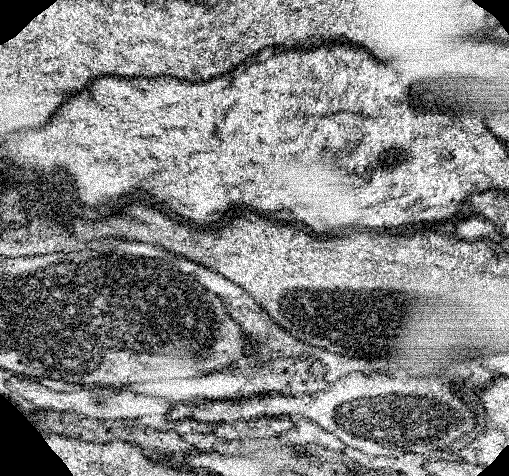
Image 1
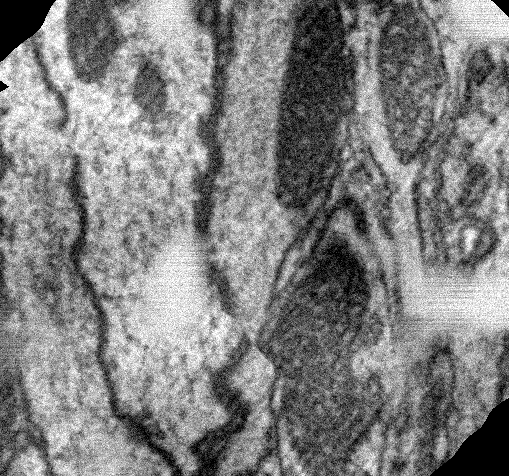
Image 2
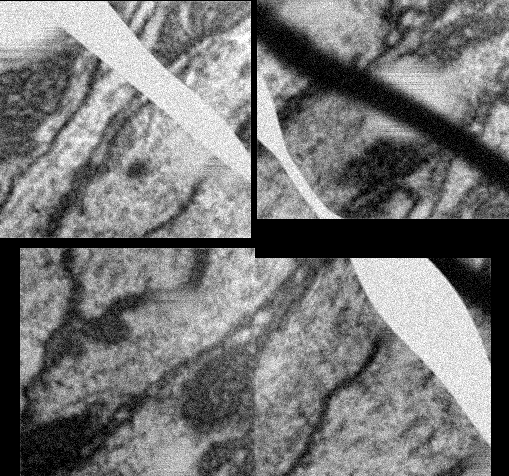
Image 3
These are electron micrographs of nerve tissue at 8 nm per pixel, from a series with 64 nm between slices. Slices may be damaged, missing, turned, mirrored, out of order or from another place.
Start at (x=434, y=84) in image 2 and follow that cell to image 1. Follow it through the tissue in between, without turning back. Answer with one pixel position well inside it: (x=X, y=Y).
(x=390, y=413)

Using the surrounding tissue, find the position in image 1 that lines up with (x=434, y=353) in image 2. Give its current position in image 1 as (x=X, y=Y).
(x=123, y=424)

